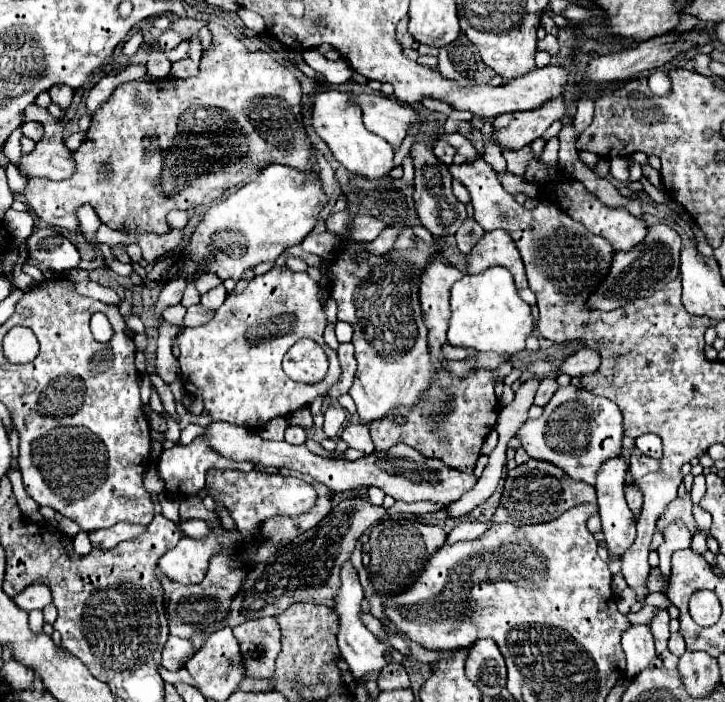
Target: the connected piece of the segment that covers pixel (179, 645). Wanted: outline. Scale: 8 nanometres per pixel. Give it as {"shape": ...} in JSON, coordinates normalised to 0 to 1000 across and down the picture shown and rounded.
{"shape":[[[233,906],[228,923],[225,923],[225,937],[222,937],[222,946],[230,952],[230,954],[247,954],[252,940],[258,940],[263,934],[263,915],[261,912],[252,912],[252,909],[241,909],[241,906]]]}

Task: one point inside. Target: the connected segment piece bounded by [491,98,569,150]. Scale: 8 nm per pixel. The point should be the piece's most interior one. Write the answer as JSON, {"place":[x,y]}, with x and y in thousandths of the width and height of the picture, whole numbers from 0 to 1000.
{"place":[706,187]}

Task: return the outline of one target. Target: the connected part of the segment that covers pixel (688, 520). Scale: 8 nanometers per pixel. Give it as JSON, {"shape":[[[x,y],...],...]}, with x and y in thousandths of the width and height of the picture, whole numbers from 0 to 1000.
{"shape":[[[942,704],[942,709],[931,709],[928,715],[920,718],[917,729],[912,732],[912,738],[909,738],[909,744],[906,744],[906,752],[914,758],[920,746],[939,741],[939,744],[945,744],[945,746],[950,749],[953,758],[959,758],[959,741],[956,741],[953,724],[956,724],[956,715],[953,715],[950,704]]]}

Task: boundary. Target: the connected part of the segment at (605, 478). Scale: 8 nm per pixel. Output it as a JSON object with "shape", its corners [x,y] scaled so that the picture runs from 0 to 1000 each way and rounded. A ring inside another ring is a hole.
{"shape":[[[846,652],[837,655],[826,672],[823,672],[823,712],[826,712],[826,729],[829,729],[829,746],[832,746],[832,761],[834,761],[834,772],[837,772],[837,783],[843,789],[843,798],[857,798],[857,792],[870,781],[873,769],[876,769],[876,735],[868,726],[862,707],[859,707],[859,695],[862,695],[862,684],[865,684],[865,658],[862,652]]]}

